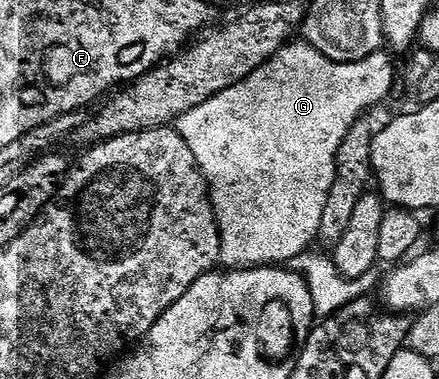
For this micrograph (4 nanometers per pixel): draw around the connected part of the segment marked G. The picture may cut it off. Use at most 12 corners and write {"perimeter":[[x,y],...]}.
{"perimeter":[[289,43],[181,116],[225,269],[317,243],[342,138],[392,92]]}

